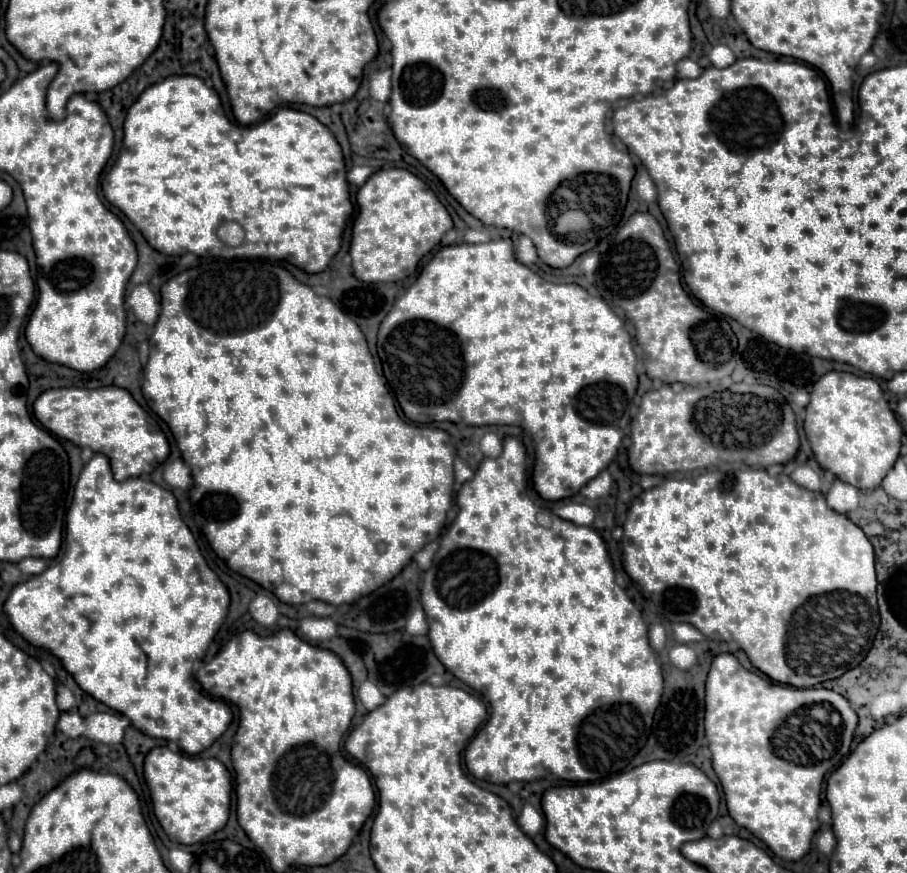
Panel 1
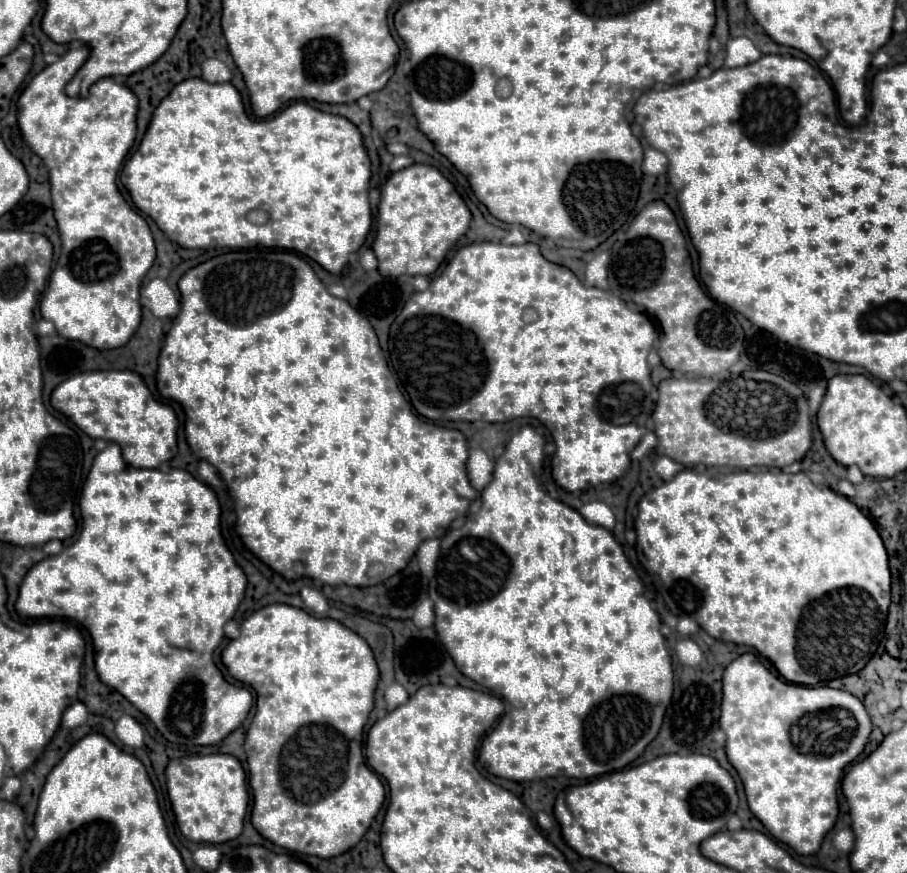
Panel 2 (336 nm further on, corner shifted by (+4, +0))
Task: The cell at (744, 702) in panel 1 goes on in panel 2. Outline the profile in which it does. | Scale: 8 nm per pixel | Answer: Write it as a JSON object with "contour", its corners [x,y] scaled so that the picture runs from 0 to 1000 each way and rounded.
{"contour":[[[820,748],[816,750],[814,755],[809,755],[800,766],[798,766],[798,773],[796,773],[796,808],[794,808],[794,833],[796,837],[800,840],[800,867],[803,872],[807,874],[807,879],[811,881],[814,890],[818,892],[818,899],[820,899],[820,908],[822,908],[822,915],[825,915],[825,924],[827,929],[831,931],[831,936],[849,952],[851,959],[856,959],[858,963],[867,966],[869,970],[873,970],[880,979],[895,979],[904,973],[904,966],[908,961],[908,956],[920,947],[920,940],[924,936],[924,911],[922,911],[922,904],[924,904],[924,895],[928,892],[931,888],[931,879],[935,879],[950,860],[953,860],[953,853],[957,849],[957,842],[961,837],[961,830],[959,830],[959,821],[950,808],[948,801],[944,801],[942,796],[933,794],[933,792],[926,792],[926,789],[917,789],[917,787],[889,787],[889,785],[875,785],[875,782],[869,782],[864,780],[862,775],[853,773],[851,769],[847,769],[834,750],[829,748]]]}

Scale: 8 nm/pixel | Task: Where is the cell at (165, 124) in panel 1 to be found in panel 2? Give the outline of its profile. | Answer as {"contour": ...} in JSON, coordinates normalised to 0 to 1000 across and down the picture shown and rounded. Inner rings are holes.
{"contour":[[[205,90],[201,95],[196,95],[190,107],[176,116],[176,120],[170,125],[168,129],[168,139],[157,157],[154,168],[148,173],[148,178],[139,184],[135,198],[132,198],[132,207],[139,212],[139,216],[143,219],[143,226],[148,230],[148,235],[161,244],[165,251],[172,253],[172,258],[198,283],[205,285],[229,285],[229,283],[254,283],[254,285],[271,285],[271,283],[291,283],[295,285],[313,285],[326,288],[346,297],[351,304],[355,304],[359,310],[373,315],[377,310],[377,306],[384,299],[384,292],[395,288],[397,281],[401,278],[408,258],[410,258],[410,244],[408,244],[408,233],[406,233],[406,207],[408,207],[408,182],[404,178],[404,171],[399,166],[399,155],[393,148],[393,143],[388,143],[384,136],[373,134],[373,132],[364,132],[364,129],[355,129],[346,123],[342,123],[340,118],[322,118],[315,125],[311,125],[309,129],[304,129],[298,136],[289,136],[289,139],[278,139],[267,120],[265,107],[258,102],[256,95],[229,95],[225,90]],[[287,242],[287,244],[284,244]],[[291,244],[291,255],[284,253],[284,249]],[[295,246],[295,249],[293,249]]]}

